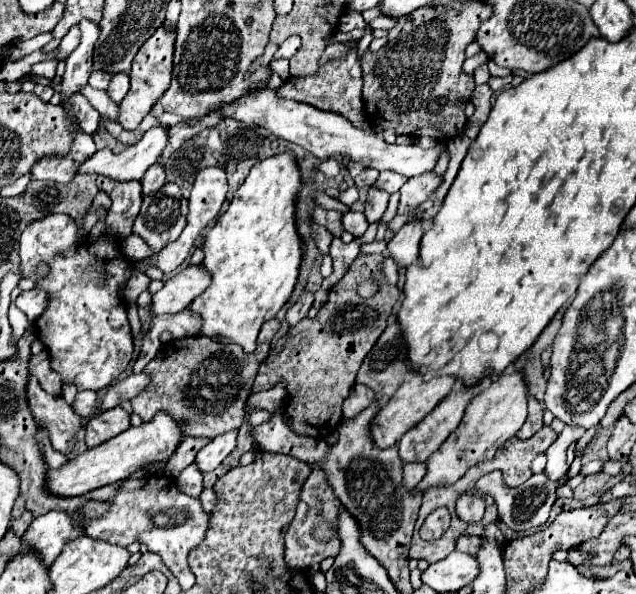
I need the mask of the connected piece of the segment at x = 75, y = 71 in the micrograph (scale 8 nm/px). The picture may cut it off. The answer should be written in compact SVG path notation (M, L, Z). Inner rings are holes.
M82 20L78 26L82 30L80 44L64 60L66 70L64 70L64 76L60 82L62 100L66 100L74 92L78 92L88 82L88 78L92 74L92 48L94 48L94 40L98 40L98 36L100 36L100 24L98 22L94 24L90 20Z

